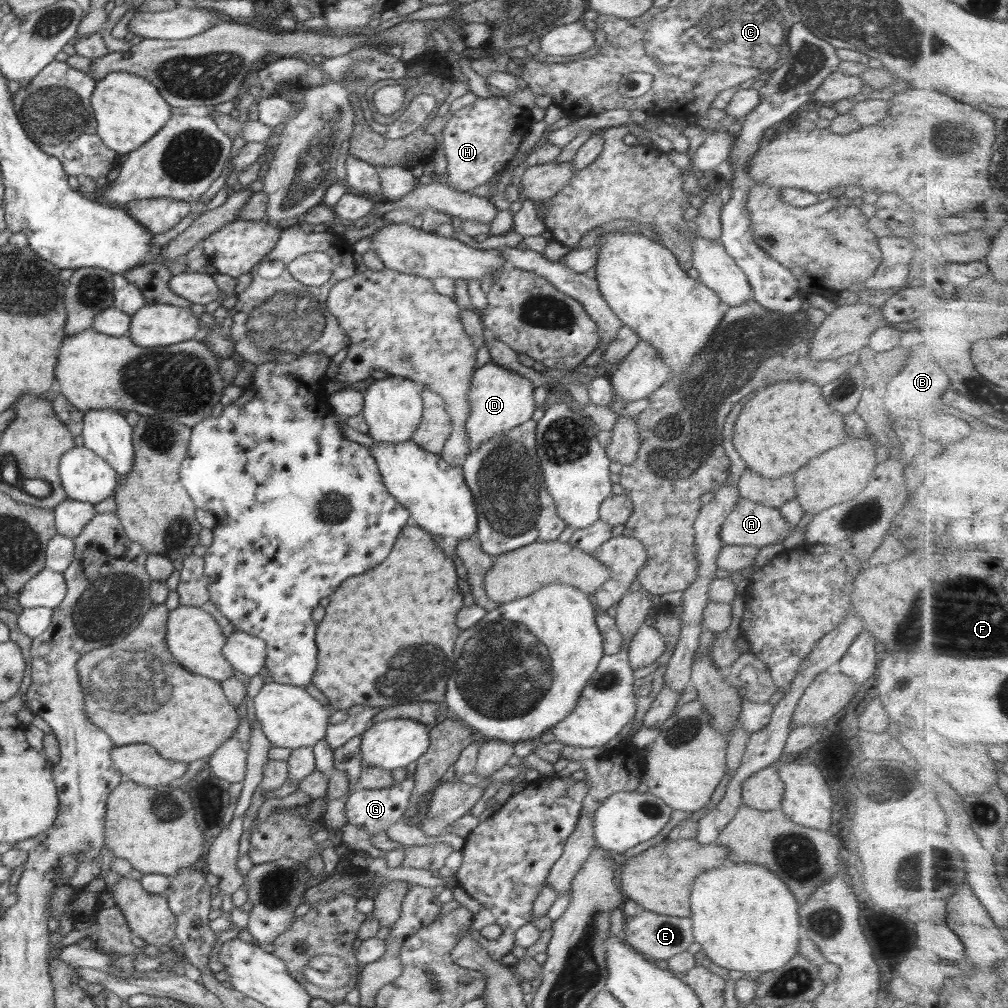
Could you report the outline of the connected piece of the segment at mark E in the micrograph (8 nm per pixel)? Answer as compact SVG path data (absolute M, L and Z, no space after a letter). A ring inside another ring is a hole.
M646 910L640 915L626 918L622 934L626 943L634 947L637 952L647 954L658 960L668 960L688 950L695 942L693 937L693 922L690 917L666 916Z

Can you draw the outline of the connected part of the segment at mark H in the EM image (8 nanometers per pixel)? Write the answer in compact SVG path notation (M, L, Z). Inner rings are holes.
M505 94L478 97L474 103L457 110L445 123L442 141L447 162L447 176L453 189L472 192L501 172L520 147L521 108L510 103Z

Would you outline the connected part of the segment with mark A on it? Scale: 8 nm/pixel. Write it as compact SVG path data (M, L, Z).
M740 497L738 506L734 506L734 510L724 520L719 533L721 541L724 541L726 545L762 548L762 546L782 543L794 532L794 529L795 526L791 526L788 521L784 520L784 516L780 515L780 510Z

